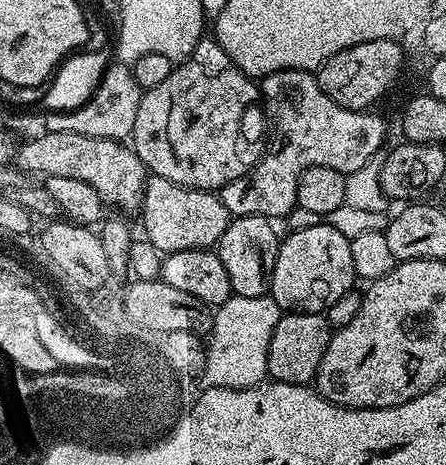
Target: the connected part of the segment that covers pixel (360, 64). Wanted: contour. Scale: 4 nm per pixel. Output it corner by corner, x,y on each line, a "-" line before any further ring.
372,39
364,43
356,43
336,55
332,55
316,70
318,86
332,99
332,103
340,103
340,107
348,107
352,111
370,111
374,104
393,87
402,73
402,64
406,61
406,53
402,50
403,42
398,39

